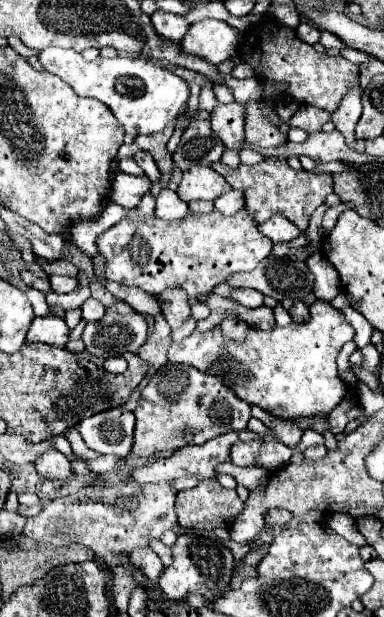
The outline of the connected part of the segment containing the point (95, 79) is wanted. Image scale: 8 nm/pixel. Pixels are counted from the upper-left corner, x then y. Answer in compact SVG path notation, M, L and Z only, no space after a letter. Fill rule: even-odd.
M50 47L44 49L38 59L46 71L64 79L80 97L94 97L108 105L122 129L132 137L164 131L164 127L186 109L186 101L190 97L190 89L184 79L144 57L134 59L118 55L114 59L98 57L94 61L86 61L72 49Z

